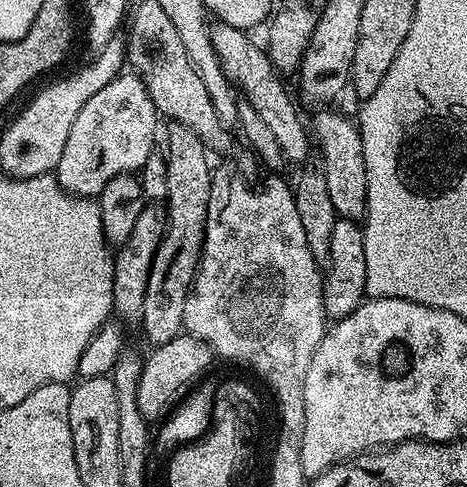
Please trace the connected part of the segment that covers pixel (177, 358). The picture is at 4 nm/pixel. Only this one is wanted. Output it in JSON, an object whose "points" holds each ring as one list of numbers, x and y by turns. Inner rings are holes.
{"points":[[187,334,175,336,170,342,153,347,151,351,144,360,144,369,138,382,138,410,142,410,142,418,149,422,160,422,204,376,203,372,211,366,212,360,214,361,214,353,207,344]]}

